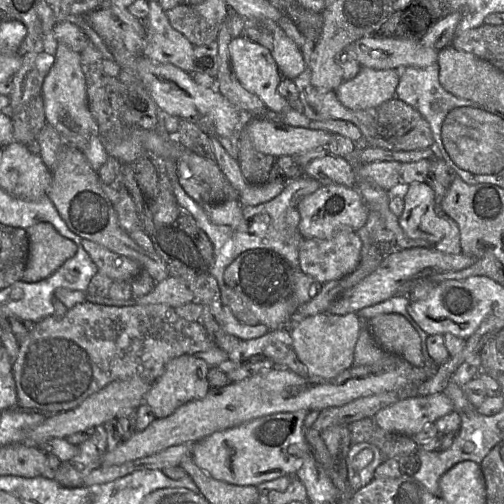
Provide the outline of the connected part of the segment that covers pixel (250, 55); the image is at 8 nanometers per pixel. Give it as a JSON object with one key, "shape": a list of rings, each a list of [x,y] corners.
{"shape":[[[238,36],[230,42],[229,53],[235,75],[243,88],[258,96],[266,108],[275,113],[291,108],[278,92],[283,77],[269,49]]]}

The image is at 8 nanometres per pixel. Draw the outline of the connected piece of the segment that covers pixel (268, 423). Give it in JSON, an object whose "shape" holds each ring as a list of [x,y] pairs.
{"shape":[[[306,412],[276,413],[214,432],[192,444],[190,456],[207,475],[234,485],[257,486],[283,476],[296,476],[312,449],[305,439]]]}

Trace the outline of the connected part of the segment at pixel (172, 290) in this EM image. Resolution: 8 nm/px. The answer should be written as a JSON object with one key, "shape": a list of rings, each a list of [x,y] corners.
{"shape":[[[169,276],[167,279],[157,282],[151,292],[137,297],[133,301],[137,305],[165,304],[176,308],[193,302],[194,294],[185,281]]]}

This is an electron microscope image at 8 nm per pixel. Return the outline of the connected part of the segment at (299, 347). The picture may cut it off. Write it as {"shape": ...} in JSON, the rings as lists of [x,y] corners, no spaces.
{"shape":[[[356,313],[316,314],[292,325],[290,330],[293,349],[305,364],[311,380],[331,380],[353,365],[354,351],[361,330],[361,319]]]}

